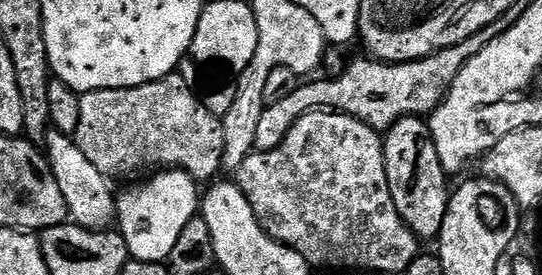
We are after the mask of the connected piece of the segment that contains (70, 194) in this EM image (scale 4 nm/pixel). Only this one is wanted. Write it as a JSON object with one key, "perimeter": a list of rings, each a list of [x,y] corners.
{"perimeter":[[[51,128],[46,134],[44,153],[50,160],[50,167],[56,176],[56,184],[60,184],[60,192],[64,192],[66,213],[69,221],[75,226],[83,226],[89,230],[109,231],[115,225],[118,216],[118,200],[113,190],[111,179],[80,152],[78,143],[68,134]]]}

